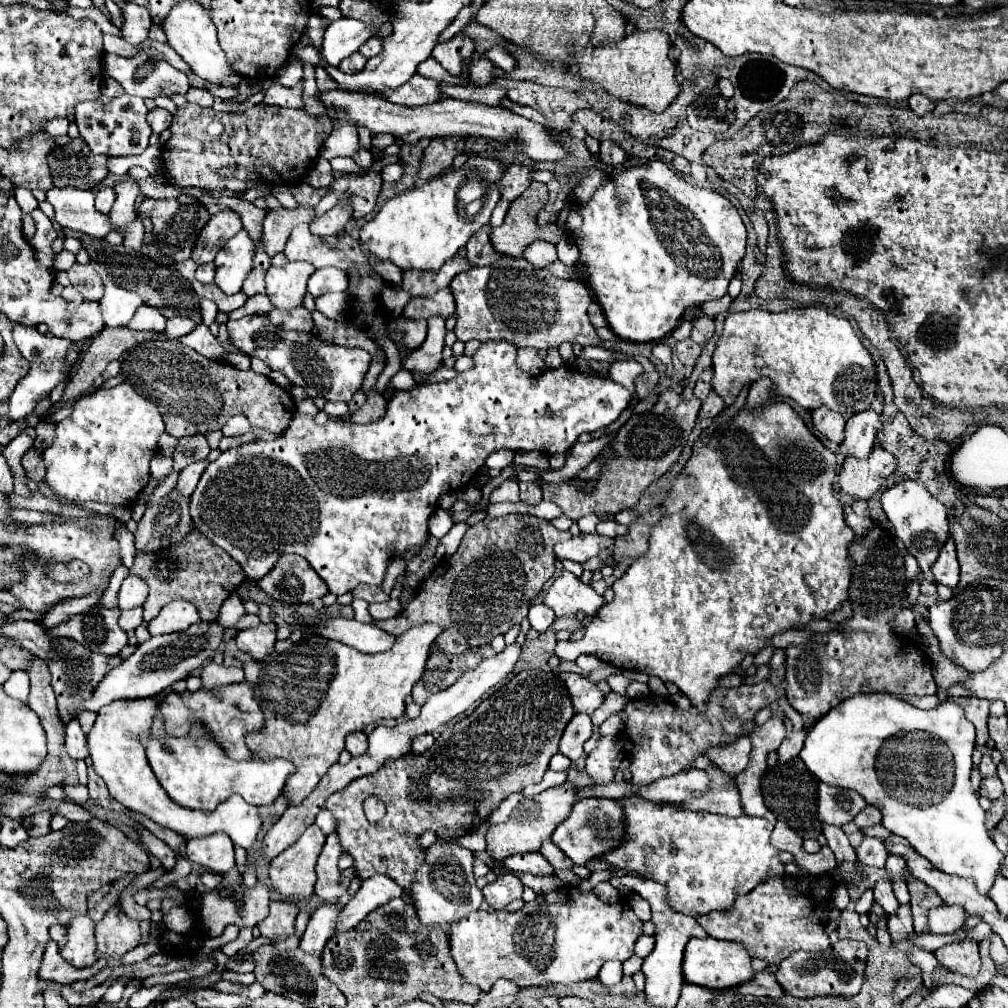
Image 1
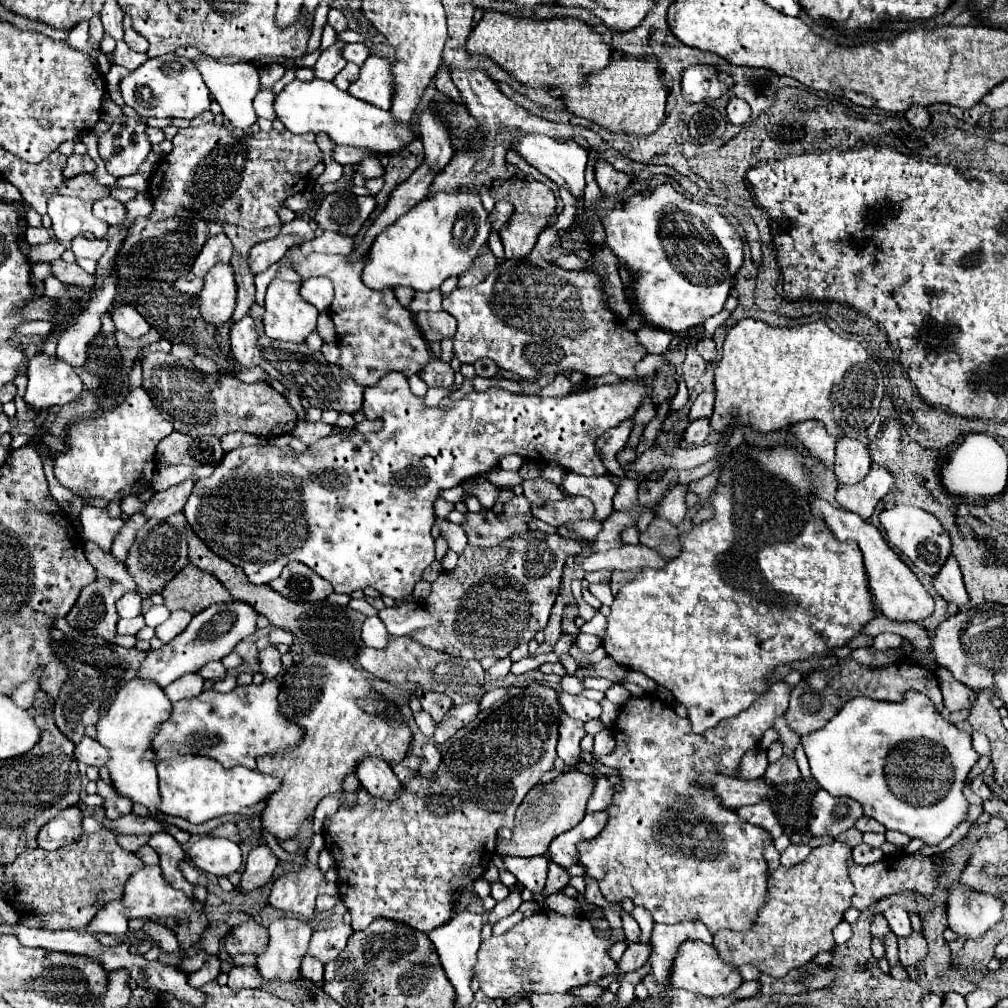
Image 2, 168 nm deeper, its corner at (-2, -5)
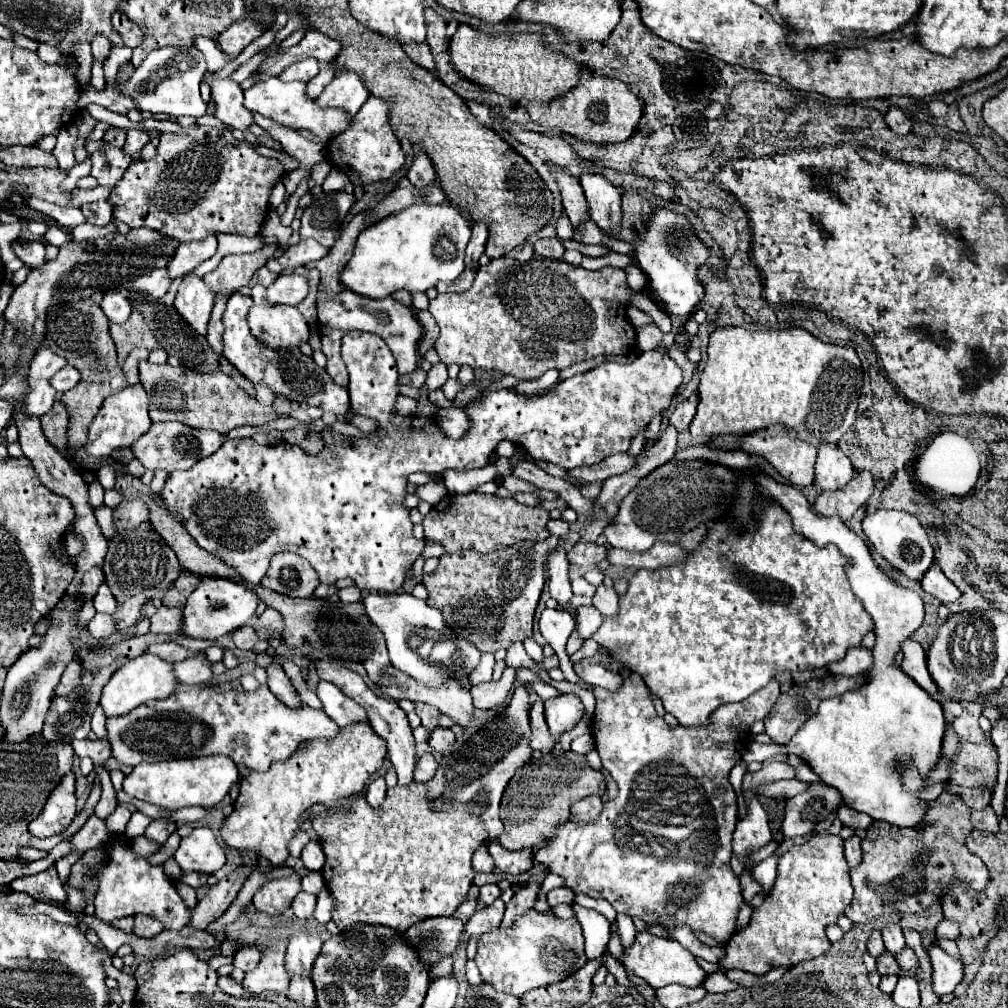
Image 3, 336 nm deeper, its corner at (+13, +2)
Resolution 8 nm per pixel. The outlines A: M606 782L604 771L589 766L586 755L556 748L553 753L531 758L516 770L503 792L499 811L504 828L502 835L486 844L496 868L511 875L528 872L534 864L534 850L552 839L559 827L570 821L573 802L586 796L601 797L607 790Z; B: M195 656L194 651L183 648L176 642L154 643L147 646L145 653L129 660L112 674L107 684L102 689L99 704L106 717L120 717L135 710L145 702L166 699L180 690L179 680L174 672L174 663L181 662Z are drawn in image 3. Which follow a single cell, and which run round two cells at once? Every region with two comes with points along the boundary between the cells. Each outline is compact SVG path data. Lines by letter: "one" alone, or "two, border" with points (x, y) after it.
A: two, border (495, 840), (508, 849), (530, 848), (533, 850)
B: two, border (145, 653), (151, 652), (159, 655), (173, 665)

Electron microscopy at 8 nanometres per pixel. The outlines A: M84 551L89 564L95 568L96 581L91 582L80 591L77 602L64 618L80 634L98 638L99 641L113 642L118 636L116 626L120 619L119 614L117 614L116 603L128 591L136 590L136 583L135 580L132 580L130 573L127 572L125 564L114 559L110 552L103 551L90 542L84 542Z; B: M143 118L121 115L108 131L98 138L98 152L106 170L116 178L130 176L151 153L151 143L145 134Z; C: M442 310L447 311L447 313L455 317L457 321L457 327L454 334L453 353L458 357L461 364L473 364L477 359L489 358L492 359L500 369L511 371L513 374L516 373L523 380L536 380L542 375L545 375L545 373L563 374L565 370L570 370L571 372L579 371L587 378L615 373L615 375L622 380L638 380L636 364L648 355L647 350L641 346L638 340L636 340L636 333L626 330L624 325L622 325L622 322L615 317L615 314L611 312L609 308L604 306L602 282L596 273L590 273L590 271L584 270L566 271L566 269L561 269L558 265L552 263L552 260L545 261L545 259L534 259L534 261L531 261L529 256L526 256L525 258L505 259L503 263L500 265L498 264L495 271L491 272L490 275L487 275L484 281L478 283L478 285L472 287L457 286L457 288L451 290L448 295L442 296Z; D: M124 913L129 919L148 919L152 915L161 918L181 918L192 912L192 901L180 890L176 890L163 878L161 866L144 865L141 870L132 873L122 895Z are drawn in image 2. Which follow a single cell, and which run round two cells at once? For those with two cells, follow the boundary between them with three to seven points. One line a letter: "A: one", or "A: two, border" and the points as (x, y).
A: one
B: one
C: one
D: one

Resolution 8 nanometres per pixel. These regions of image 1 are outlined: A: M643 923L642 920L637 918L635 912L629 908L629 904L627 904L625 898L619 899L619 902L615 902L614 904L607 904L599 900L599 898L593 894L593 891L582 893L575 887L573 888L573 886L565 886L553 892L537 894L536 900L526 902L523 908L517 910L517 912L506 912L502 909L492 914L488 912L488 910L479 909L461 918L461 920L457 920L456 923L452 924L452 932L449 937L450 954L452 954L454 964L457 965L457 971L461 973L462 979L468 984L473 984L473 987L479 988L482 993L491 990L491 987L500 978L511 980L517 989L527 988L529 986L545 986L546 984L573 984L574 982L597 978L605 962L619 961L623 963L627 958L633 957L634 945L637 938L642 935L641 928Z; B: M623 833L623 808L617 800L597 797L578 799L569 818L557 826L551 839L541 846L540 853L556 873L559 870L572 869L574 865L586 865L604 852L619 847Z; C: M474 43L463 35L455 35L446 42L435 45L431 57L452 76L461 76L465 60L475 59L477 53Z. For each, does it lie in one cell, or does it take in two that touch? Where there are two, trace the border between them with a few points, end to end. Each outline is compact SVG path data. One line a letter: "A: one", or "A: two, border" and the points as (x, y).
A: one
B: two, border (550, 840), (562, 851), (574, 864)
C: one

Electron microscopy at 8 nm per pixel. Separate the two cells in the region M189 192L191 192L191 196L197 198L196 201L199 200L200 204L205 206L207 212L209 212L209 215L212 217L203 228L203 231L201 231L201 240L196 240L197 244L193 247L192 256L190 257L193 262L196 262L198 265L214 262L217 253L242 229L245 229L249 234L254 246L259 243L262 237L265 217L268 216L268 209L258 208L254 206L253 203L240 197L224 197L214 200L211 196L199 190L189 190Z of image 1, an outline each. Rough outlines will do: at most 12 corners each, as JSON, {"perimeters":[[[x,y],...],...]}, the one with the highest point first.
{"perimeters":[[[189,190],[209,212],[229,210],[241,217],[254,246],[262,237],[268,209],[240,197],[212,199]],[[233,211],[213,215],[190,258],[198,265],[217,253],[242,229]]]}

